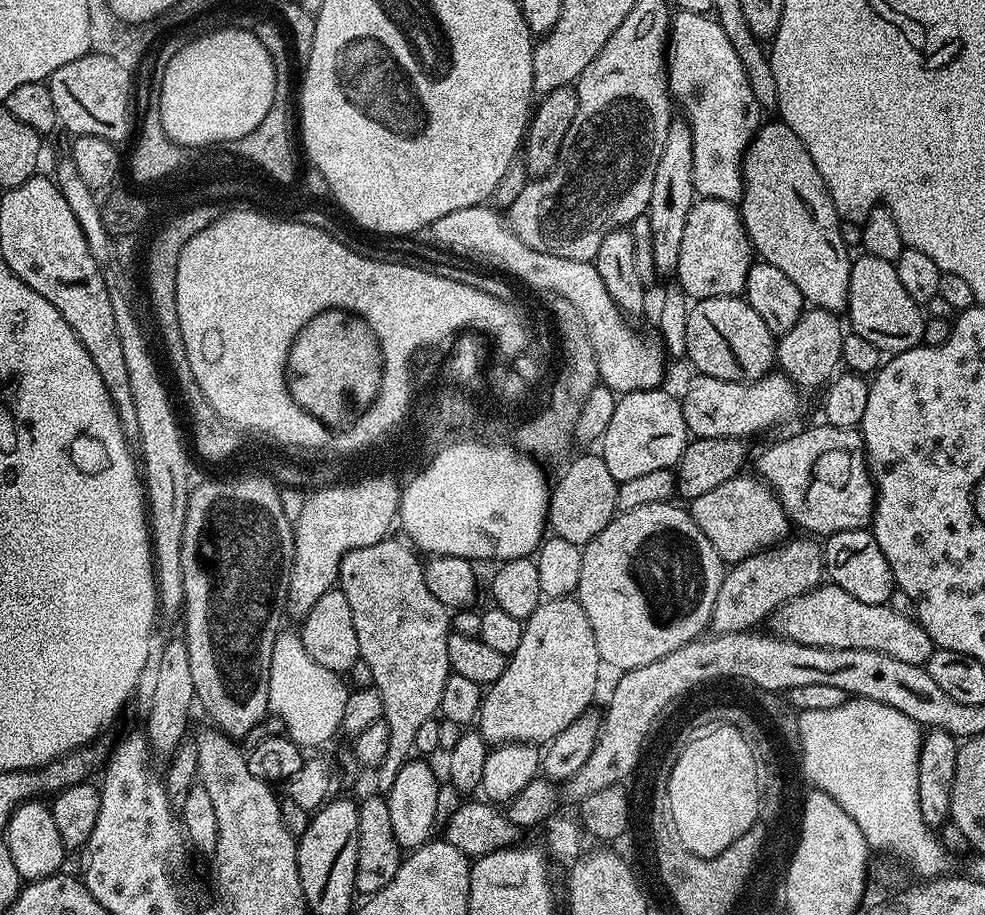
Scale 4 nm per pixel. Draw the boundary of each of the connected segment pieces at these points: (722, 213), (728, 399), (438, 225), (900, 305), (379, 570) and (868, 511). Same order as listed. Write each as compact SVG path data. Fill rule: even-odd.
M697 199L686 218L682 250L674 276L686 297L693 301L719 296L740 296L746 274L754 262L754 249L748 241L739 207L727 200Z
M776 370L769 372L761 380L751 380L748 384L703 374L693 377L684 388L680 405L689 433L696 438L749 438L755 432L764 432L783 420L794 419L800 412L801 393L787 376Z
M487 203L466 206L466 210L453 210L450 214L442 214L430 225L430 233L444 248L449 248L452 252L465 252L468 256L477 256L480 260L485 260L488 264L493 264L501 273L509 277L517 276L524 284L529 284L532 288L537 288L543 294L561 296L569 300L582 314L586 322L586 334L590 334L590 346L594 346L594 358L598 362L598 374L603 387L611 388L617 394L633 392L634 390L650 390L661 387L664 380L664 360L666 361L666 351L664 345L655 335L639 336L631 328L629 317L625 316L620 308L610 298L606 286L602 283L602 278L598 275L595 263L591 260L575 260L574 258L558 258L554 254L546 254L542 250L534 250L518 238L518 234L512 231L507 219L495 207Z
M860 254L860 257L857 255L853 259L846 320L847 316L852 323L851 331L874 342L874 346L878 346L884 354L905 352L917 347L924 339L925 313L921 305L916 304L910 294L906 294L898 279L895 263L886 258Z
M385 538L378 542L374 542L374 546L362 546L358 550L350 550L347 552L340 563L340 579L338 581L340 592L346 594L346 602L350 602L350 615L354 618L354 634L358 634L360 659L364 660L366 666L370 666L371 672L374 673L372 687L378 690L378 694L382 698L382 710L384 711L383 720L390 730L390 747L386 750L386 758L382 758L382 762L374 770L374 776L376 776L375 791L380 794L387 794L390 790L390 786L394 786L394 778L398 778L398 770L402 770L402 766L409 757L413 755L414 733L416 733L425 722L430 722L437 713L439 713L440 703L442 702L442 690L446 688L446 682L452 672L450 654L446 654L446 642L450 635L449 609L444 608L442 602L438 602L438 598L434 598L434 594L430 594L430 590L426 586L426 578L424 577L424 564L422 560L419 560L421 557L417 555L403 539L400 539L401 541L392 539L393 538Z
M820 422L817 428L804 428L801 432L796 432L793 436L788 436L785 440L776 440L773 444L768 444L756 456L755 475L763 480L769 488L775 492L780 499L780 505L784 507L784 512L788 515L789 521L800 528L805 528L805 533L821 532L821 537L827 538L834 532L845 532L855 528L868 528L872 522L872 513L876 511L876 486L872 482L872 473L868 471L868 455L864 452L864 440L860 437L859 431L854 428L839 428L827 422Z

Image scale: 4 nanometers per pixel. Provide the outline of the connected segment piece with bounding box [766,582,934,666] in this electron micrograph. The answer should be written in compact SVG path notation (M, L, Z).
M822 582L811 592L790 598L772 611L766 624L775 635L798 642L802 646L878 650L882 654L890 654L890 658L898 658L898 662L921 666L927 665L934 651L930 634L920 625L919 620L911 620L906 618L906 614L898 614L891 603L858 602L854 594L846 594L846 590L831 582Z

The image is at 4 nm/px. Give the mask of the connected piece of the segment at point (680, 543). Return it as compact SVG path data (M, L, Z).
M669 502L620 512L602 534L583 545L582 574L575 595L586 610L598 654L607 667L609 664L615 670L629 672L638 666L650 666L650 662L658 662L658 658L666 658L666 654L697 639L712 623L714 598L718 598L726 564L694 522L691 511L683 512L679 506Z

